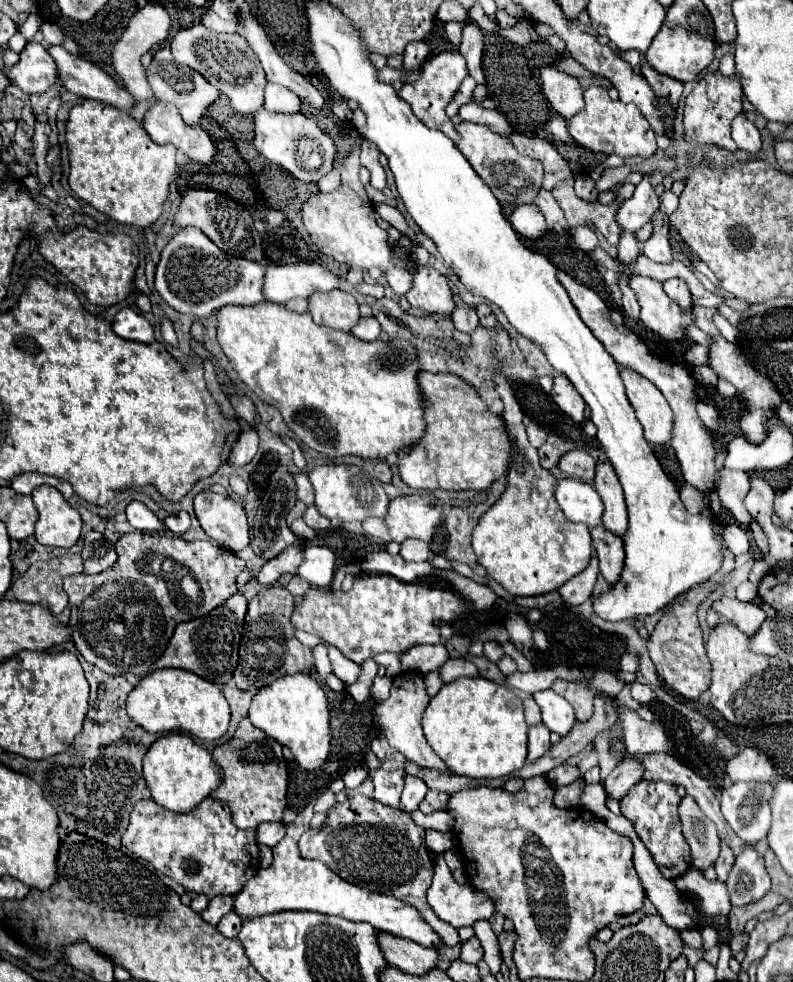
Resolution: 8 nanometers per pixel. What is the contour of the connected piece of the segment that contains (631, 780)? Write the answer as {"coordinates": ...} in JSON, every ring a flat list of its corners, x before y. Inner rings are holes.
{"coordinates":[[622,760,618,766,604,778,604,790,610,798,620,800,636,782,642,780,642,768,636,764,636,760]]}

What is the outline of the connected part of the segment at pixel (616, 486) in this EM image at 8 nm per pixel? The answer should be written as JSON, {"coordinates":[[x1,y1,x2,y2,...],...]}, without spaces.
{"coordinates":[[602,462,596,466,594,490,600,494,604,502,604,516,602,516,604,526,616,536,624,536,628,526,628,512,626,512,626,502,618,476,610,462]]}

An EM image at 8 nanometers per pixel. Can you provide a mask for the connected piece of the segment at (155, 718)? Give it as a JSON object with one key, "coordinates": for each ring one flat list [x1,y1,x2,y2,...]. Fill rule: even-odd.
{"coordinates":[[162,668,148,674,128,696,128,716,146,732,182,732,200,740,218,740,230,724,230,706,220,688,194,672,180,668]]}

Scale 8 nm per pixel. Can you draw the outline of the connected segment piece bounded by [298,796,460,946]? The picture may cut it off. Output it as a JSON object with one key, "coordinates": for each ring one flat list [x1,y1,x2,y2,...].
{"coordinates":[[352,796,328,812,322,828,302,834,300,852,304,858,324,862,332,872,340,874,346,882,362,886,370,892,394,896,414,906,444,944,460,944,458,930,436,920,426,902,426,890,434,876,434,862,424,844,424,828,416,826,408,812,388,808,366,796]]}

